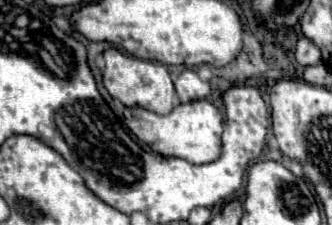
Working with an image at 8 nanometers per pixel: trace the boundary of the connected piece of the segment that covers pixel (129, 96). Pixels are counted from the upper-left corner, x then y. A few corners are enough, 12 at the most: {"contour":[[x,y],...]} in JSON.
{"contour":[[104,51],[106,91],[126,107],[174,109],[162,63]]}

